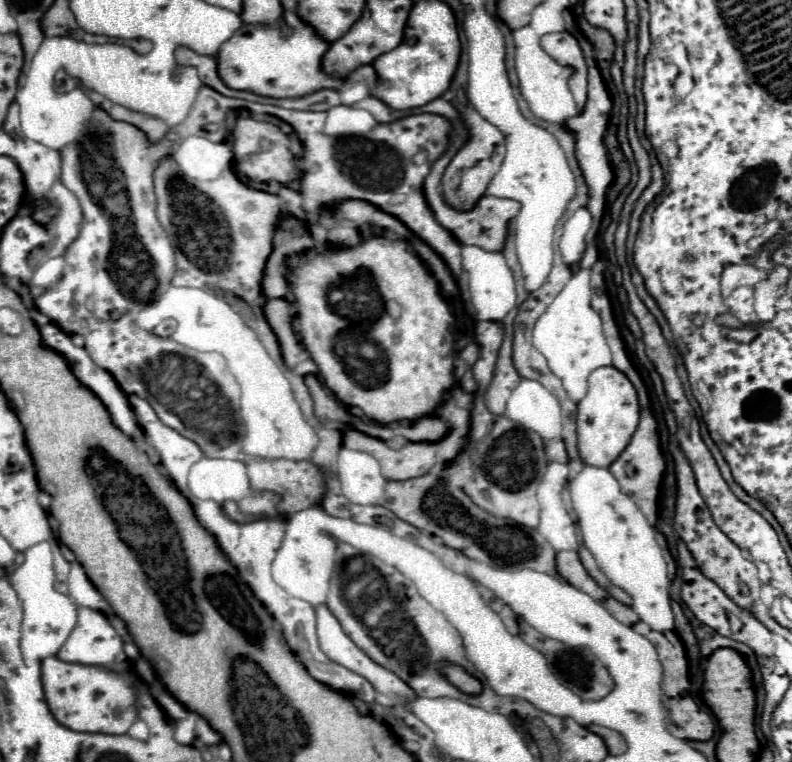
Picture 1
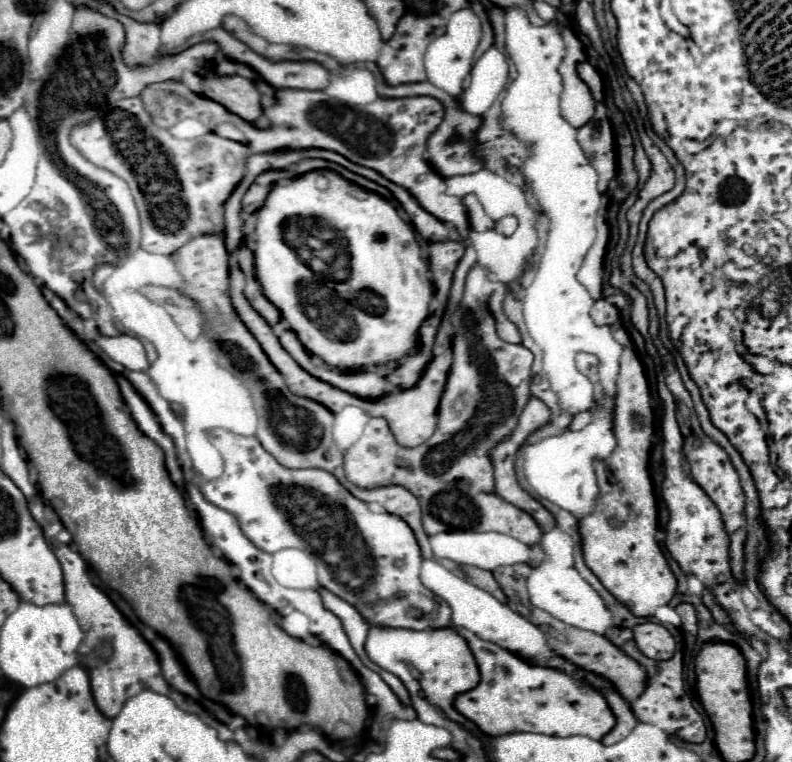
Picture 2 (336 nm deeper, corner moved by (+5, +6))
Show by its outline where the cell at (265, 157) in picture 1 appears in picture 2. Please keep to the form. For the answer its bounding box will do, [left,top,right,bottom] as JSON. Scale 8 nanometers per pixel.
[203,72,261,122]

